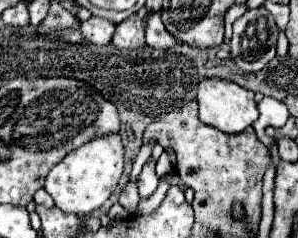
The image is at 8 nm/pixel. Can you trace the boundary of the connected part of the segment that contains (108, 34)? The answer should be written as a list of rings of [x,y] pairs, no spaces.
[[[89,18],[87,22],[81,22],[80,28],[83,38],[89,42],[89,44],[95,44],[95,46],[107,46],[113,38],[113,32],[115,32],[115,24],[105,20],[105,18]]]

